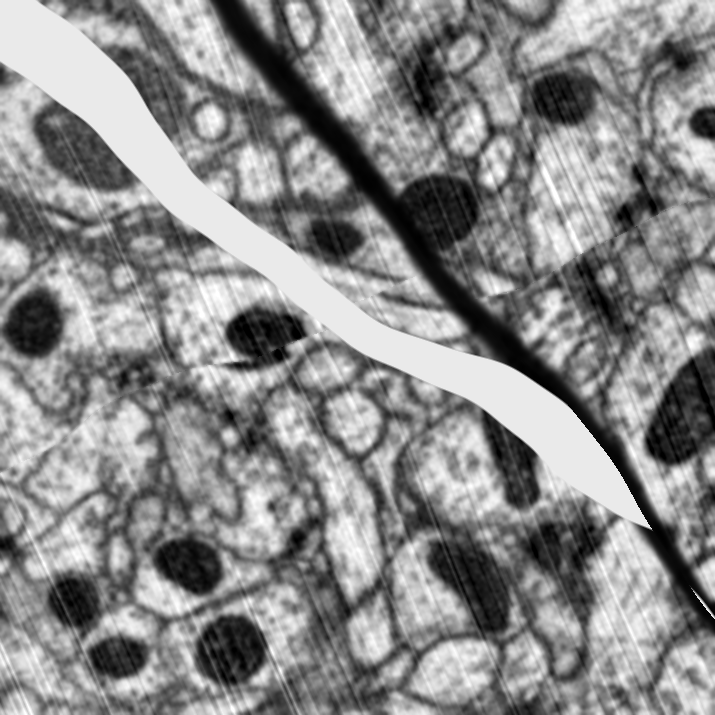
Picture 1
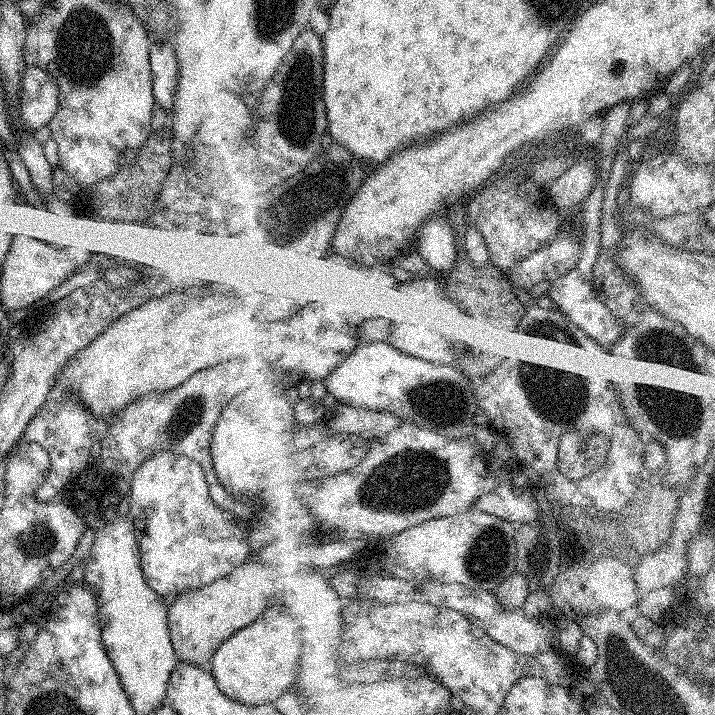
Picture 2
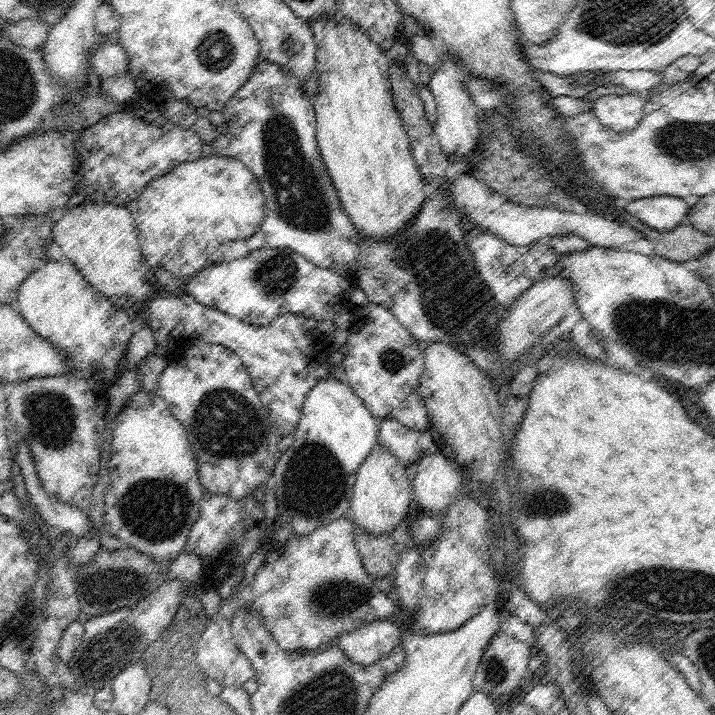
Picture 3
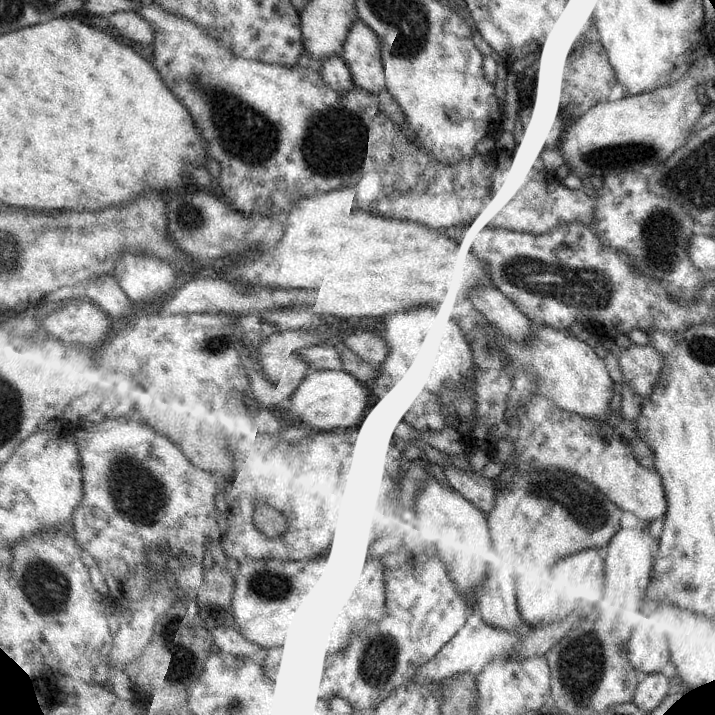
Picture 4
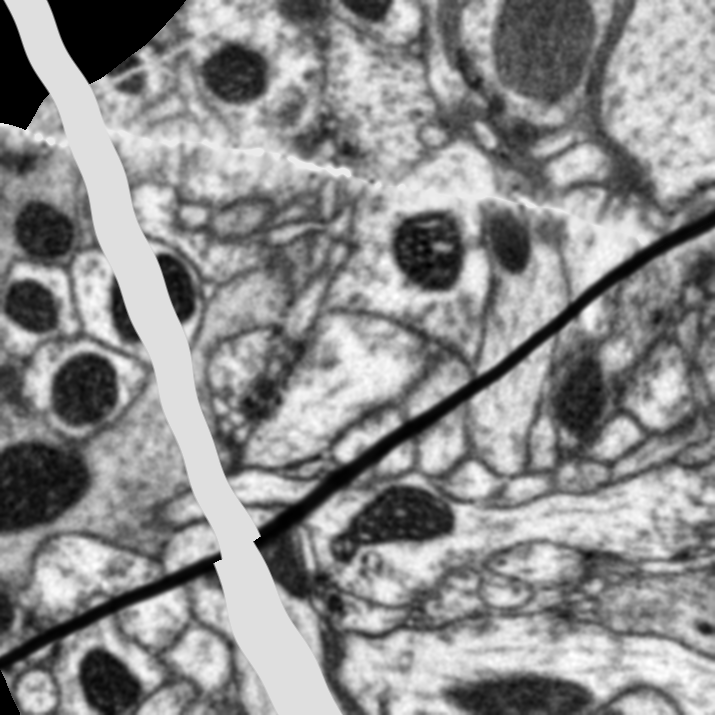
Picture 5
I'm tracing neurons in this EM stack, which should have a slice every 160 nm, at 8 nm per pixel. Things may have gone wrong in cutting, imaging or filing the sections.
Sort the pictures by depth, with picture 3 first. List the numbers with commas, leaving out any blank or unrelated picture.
3, 2, 4, 1, 5

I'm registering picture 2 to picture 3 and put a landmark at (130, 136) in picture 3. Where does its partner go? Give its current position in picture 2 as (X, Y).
(106, 604)

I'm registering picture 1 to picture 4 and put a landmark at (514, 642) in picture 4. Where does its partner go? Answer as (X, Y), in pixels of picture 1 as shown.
(372, 713)

